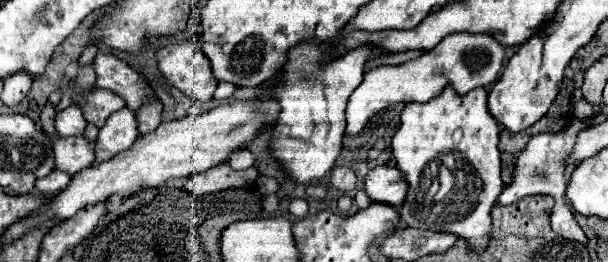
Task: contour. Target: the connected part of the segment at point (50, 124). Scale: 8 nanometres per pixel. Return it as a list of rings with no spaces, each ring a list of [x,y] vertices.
[[[46,102],[46,106],[40,112],[40,124],[48,136],[54,136],[54,116],[56,116],[56,106],[52,102]]]

